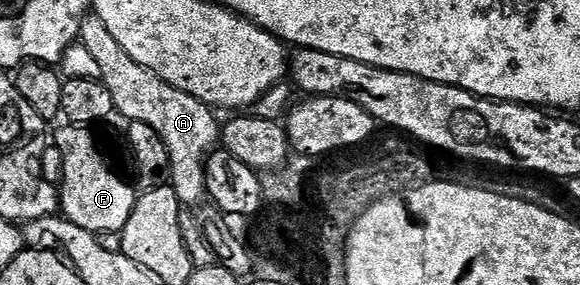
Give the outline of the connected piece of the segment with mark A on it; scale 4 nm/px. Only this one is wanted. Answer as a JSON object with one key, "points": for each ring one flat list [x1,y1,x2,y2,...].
{"points":[[95,16,85,17,80,24,79,45,94,56,100,69,99,81,113,98,115,113,128,122,145,122,162,136,168,149,170,185,185,207,192,206,206,194,206,156,217,149,222,138,222,126,211,109,200,99,164,82,153,70,138,65,110,36,106,24]]}

